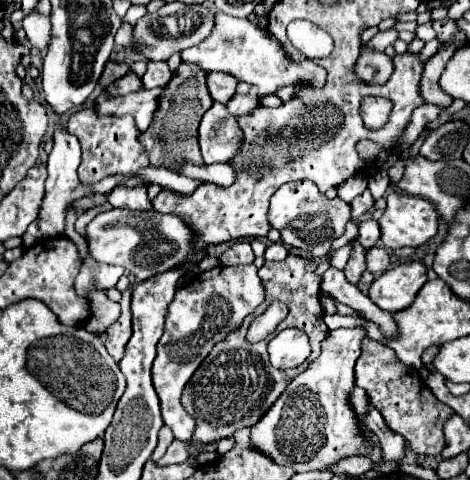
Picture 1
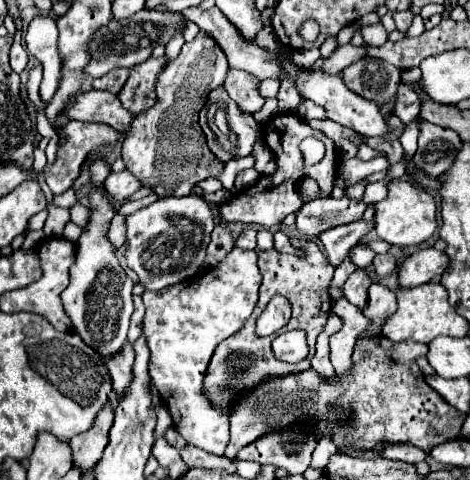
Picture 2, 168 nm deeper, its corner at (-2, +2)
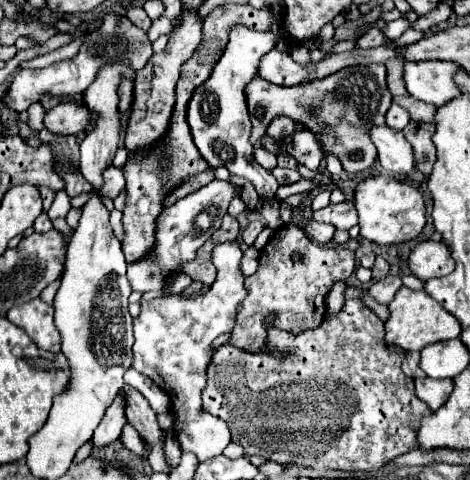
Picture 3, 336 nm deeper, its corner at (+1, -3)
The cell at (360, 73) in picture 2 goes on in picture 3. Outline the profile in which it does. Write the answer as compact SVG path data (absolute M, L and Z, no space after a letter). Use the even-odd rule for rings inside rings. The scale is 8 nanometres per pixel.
M356 65L346 67L334 75L328 75L320 81L302 83L294 87L280 87L268 83L266 79L256 77L248 89L248 107L252 119L252 145L260 141L270 121L278 115L288 115L292 121L302 123L312 121L312 127L318 125L320 143L324 155L336 155L342 161L342 169L348 173L360 173L376 161L376 147L368 135L368 123L362 119L384 119L392 95L386 87L386 69L384 65ZM346 79L346 85L344 85ZM260 109L260 111L258 111Z

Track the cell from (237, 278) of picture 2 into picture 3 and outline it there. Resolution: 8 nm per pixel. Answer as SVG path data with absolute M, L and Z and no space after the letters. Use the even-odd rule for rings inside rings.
M228 241L216 245L212 251L212 263L218 271L214 285L208 293L182 299L178 295L158 297L150 303L142 301L142 311L134 319L134 363L132 367L154 379L172 399L170 413L176 415L174 433L184 451L194 453L200 461L222 455L230 443L228 425L202 409L202 389L206 385L206 367L212 359L212 341L226 331L232 331L236 309L246 295L244 277L240 273L240 243Z

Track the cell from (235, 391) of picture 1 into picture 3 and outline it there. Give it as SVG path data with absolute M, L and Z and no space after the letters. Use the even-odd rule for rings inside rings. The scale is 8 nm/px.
M284 225L278 231L274 231L272 239L268 241L268 245L260 251L260 259L258 259L260 267L254 275L246 277L244 287L248 289L248 297L240 303L238 307L238 315L236 315L236 327L232 331L230 343L244 349L244 351L264 351L264 343L266 343L266 317L274 315L274 327L286 329L294 335L298 335L300 331L318 327L320 321L324 319L326 313L326 295L332 287L334 281L340 279L348 279L354 271L354 251L350 251L348 247L320 247L316 241L312 241L308 235L304 235L302 229L298 229L296 225ZM300 253L302 259L300 261L292 261L292 255Z

